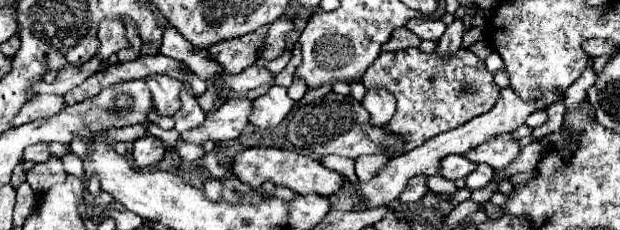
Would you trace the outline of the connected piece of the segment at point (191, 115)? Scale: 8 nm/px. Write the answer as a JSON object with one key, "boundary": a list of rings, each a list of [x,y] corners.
{"boundary":[[[191,89],[181,91],[181,103],[183,103],[181,111],[175,113],[175,117],[173,117],[175,119],[175,129],[179,133],[201,125],[203,119],[205,119],[205,111],[199,107],[199,103],[197,103],[195,95],[191,93]]]}

